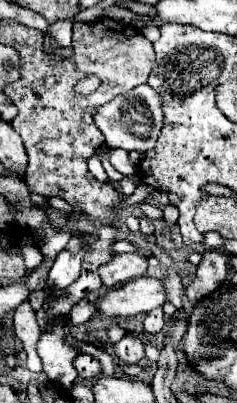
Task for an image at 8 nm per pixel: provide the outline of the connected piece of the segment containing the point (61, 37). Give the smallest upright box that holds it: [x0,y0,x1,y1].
[51,18,73,48]

